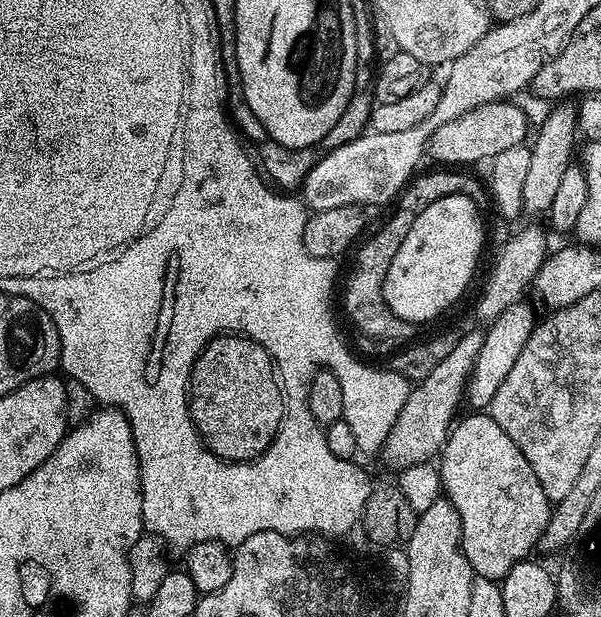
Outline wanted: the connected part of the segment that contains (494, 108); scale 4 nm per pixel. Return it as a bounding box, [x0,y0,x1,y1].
[429,99,529,166]

